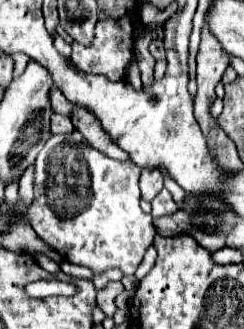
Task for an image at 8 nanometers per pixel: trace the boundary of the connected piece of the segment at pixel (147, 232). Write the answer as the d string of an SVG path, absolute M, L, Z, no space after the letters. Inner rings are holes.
M52 135L36 157L34 203L28 211L28 221L36 235L42 237L52 249L56 249L66 261L84 265L92 269L94 275L100 275L108 269L120 269L124 275L134 275L144 257L144 251L156 237L152 215L140 209L138 177L140 167L132 167L128 161L116 161L102 151L96 151L80 135Z

